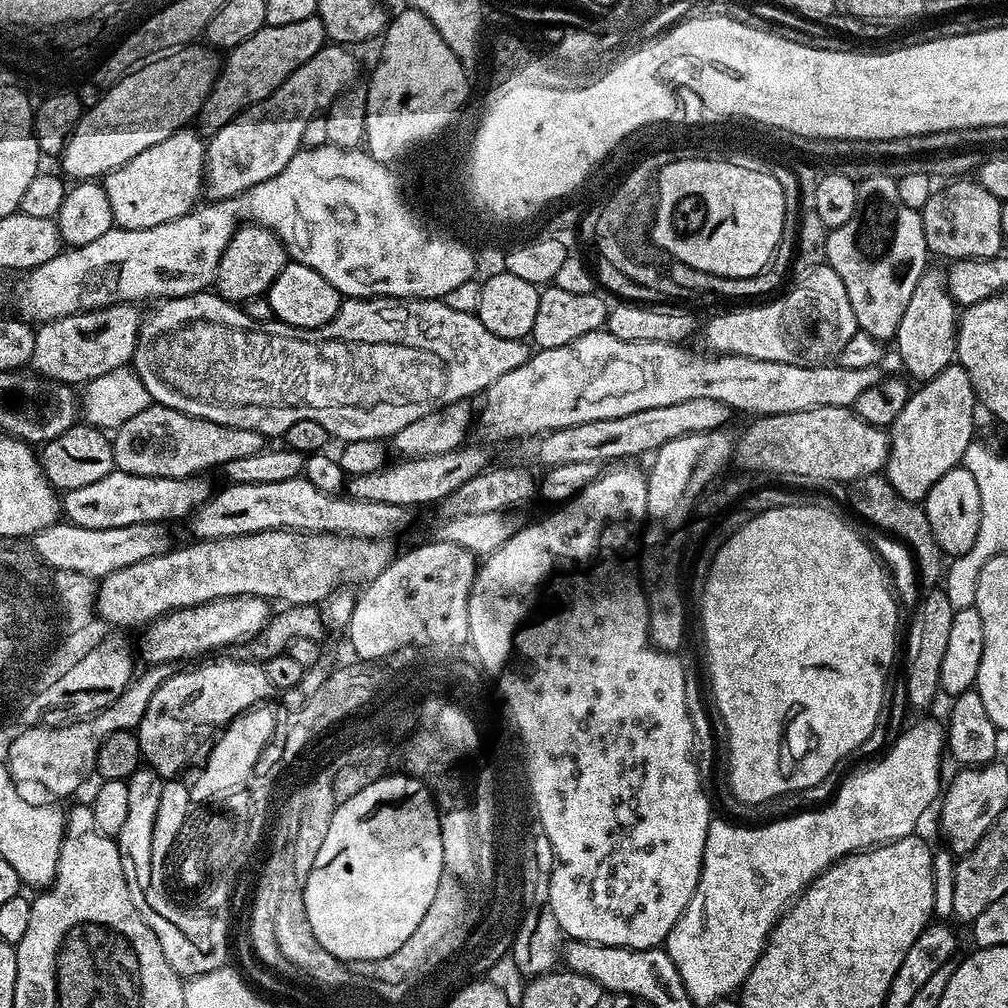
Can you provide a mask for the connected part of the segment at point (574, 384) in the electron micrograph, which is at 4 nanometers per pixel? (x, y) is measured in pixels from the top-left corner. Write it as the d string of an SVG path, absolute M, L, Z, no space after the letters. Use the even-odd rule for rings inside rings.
M607 330L582 334L566 346L533 351L522 366L514 366L502 374L498 382L484 389L474 416L474 436L477 441L531 438L553 428L578 426L582 422L598 422L602 418L622 418L622 414L638 414L638 410L654 410L654 406L674 406L674 402L690 402L690 398L714 398L726 407L740 412L753 412L753 417L794 414L815 408L851 408L865 390L882 379L879 367L855 369L829 362L815 366L794 366L786 362L766 362L762 358L721 356L687 352L680 344L666 342L622 342Z

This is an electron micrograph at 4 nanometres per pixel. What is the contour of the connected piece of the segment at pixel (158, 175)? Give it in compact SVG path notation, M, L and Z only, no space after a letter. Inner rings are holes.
M188 126L179 128L170 134L170 138L158 142L158 146L150 146L150 150L134 154L130 162L103 177L115 227L146 230L150 226L162 226L162 222L187 216L197 207L204 190L206 140L199 131L191 132L190 129Z

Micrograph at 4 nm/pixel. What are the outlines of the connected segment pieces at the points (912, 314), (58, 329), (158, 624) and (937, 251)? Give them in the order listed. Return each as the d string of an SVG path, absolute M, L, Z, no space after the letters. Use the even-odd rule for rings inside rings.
M935 266L925 268L922 278L918 278L918 286L914 286L910 303L906 305L906 314L902 314L902 322L898 322L894 341L896 352L913 381L933 380L955 361L957 323L958 305L956 299L948 293L945 269Z
M121 302L43 321L36 328L31 371L63 384L83 386L98 378L98 374L125 367L135 354L140 337L142 312L136 308L139 307L135 303Z
M223 596L205 604L195 604L189 608L179 608L176 612L165 612L159 620L153 620L143 629L144 641L140 644L140 652L144 655L144 664L155 666L157 664L175 665L175 660L188 660L191 656L202 658L206 652L215 648L226 648L236 644L239 640L251 641L260 635L274 615L274 608L263 596Z
M957 178L945 183L945 188L937 187L926 202L926 206L919 209L922 218L922 232L926 234L926 246L933 257L945 256L945 261L958 260L989 260L1001 255L1005 247L1002 242L1002 210L1001 200L986 186L980 184L976 178Z

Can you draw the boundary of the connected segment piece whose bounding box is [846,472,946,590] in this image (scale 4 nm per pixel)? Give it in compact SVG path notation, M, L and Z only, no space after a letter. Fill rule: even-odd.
M871 472L862 478L851 481L848 487L847 507L852 507L862 519L881 533L890 535L905 544L916 562L918 579L925 589L932 590L943 581L946 575L946 557L930 530L930 518L926 518L923 507L915 500L907 500L894 490L887 475Z

